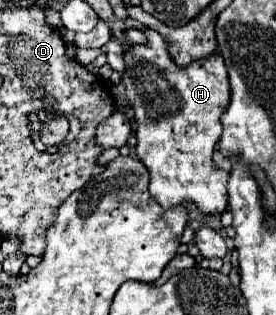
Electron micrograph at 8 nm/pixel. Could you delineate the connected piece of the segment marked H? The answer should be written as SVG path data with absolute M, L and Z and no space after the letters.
M146 28L144 30L148 44L134 46L128 54L124 54L128 70L122 76L122 84L126 86L126 96L134 104L134 120L138 124L136 130L136 156L146 164L150 172L150 194L158 200L158 204L168 210L178 204L194 204L202 214L222 214L228 210L228 172L220 170L212 162L212 152L222 136L220 116L230 104L230 82L228 70L220 56L208 56L204 60L194 60L188 68L180 68L168 54L166 42L160 34Z

